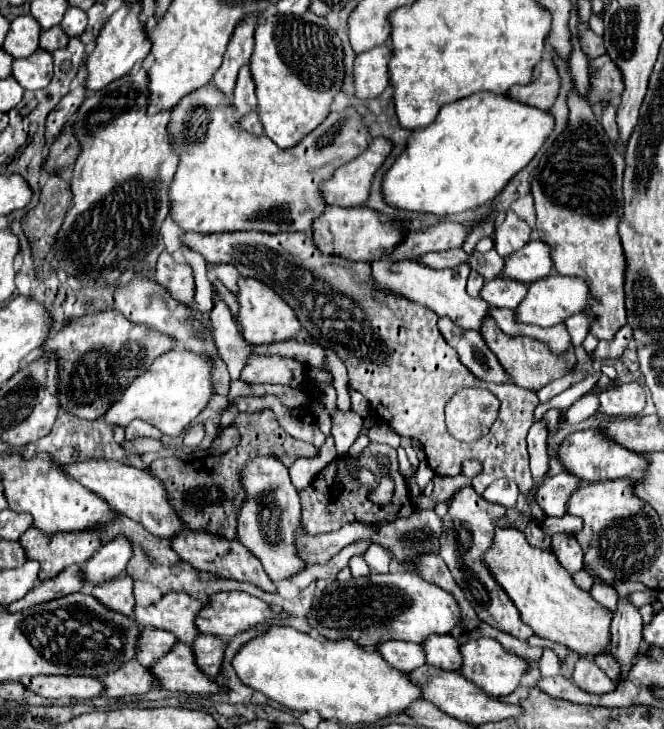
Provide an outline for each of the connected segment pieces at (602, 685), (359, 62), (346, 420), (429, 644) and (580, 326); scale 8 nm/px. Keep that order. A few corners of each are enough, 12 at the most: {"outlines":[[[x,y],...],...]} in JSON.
{"outlines":[[[582,656],[574,682],[588,694],[606,694],[616,684],[592,658]],[[390,46],[354,60],[354,96],[378,98],[388,86]],[[336,412],[332,436],[336,458],[364,432],[364,418],[356,412]],[[432,634],[422,642],[426,664],[458,670],[460,642]],[[584,312],[564,320],[574,346],[588,334],[592,316]]]}

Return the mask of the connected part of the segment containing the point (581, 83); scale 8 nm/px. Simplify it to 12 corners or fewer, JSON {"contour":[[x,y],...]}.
{"contour":[[578,48],[572,52],[572,78],[586,98],[588,58]]}

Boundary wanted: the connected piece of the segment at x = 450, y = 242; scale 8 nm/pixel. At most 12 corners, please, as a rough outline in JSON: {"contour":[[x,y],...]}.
{"contour":[[440,222],[410,232],[388,256],[418,260],[426,252],[460,248],[470,228]]}

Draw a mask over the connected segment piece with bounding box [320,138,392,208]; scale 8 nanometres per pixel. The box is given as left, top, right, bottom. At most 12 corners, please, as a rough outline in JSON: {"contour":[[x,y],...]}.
{"contour":[[372,138],[358,158],[322,182],[328,206],[362,206],[374,172],[390,154]]}

